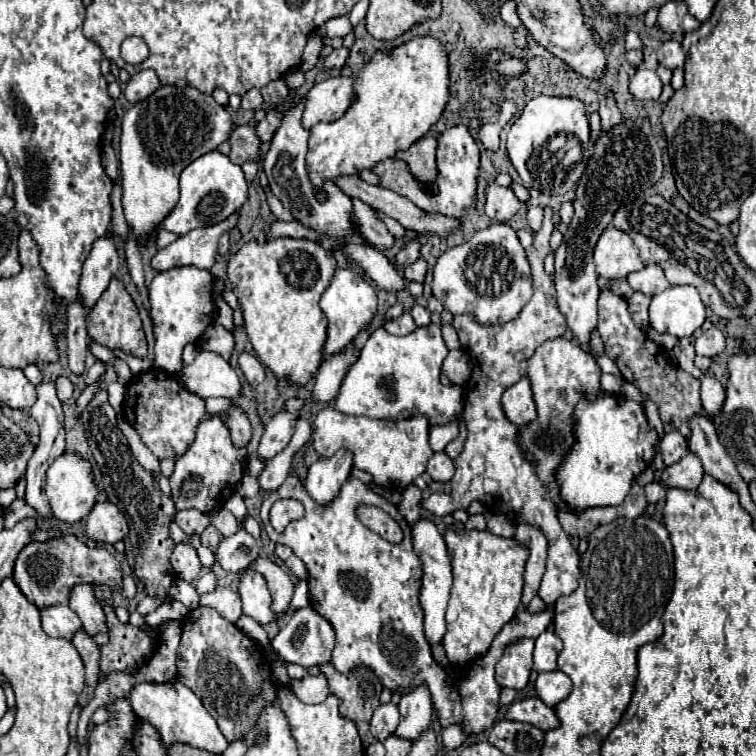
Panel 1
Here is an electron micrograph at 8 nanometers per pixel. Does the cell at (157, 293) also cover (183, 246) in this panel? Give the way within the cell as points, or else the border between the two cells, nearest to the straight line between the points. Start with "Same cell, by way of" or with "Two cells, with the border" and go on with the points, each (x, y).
Two cells, with the border (157, 272), (169, 271), (174, 267), (183, 267), (184, 265), (191, 265), (194, 267), (198, 267), (198, 269), (210, 270)

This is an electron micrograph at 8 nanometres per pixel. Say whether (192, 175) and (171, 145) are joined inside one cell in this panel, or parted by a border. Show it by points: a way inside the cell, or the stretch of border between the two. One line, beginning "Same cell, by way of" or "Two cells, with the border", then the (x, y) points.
Two cells, with the border (158, 228), (159, 224), (170, 215), (178, 204), (179, 178), (182, 171), (192, 161), (198, 159), (198, 157), (202, 157), (202, 155), (217, 149)

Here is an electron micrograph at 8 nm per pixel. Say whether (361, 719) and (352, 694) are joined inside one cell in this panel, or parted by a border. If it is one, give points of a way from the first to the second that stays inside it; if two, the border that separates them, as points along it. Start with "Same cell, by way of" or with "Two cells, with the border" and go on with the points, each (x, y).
Same cell, by way of (359, 707)

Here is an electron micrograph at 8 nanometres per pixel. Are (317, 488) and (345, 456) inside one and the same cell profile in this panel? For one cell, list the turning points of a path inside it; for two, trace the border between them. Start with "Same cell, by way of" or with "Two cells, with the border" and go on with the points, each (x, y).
Same cell, by way of (318, 490), (336, 475)

